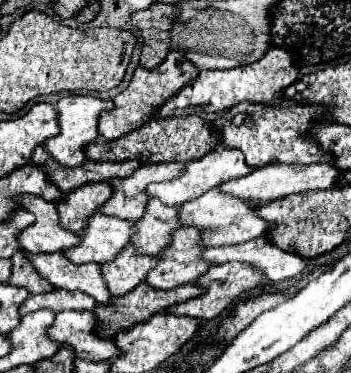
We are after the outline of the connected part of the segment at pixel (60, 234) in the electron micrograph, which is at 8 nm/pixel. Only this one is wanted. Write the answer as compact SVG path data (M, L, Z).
M18 196L16 200L24 210L36 216L36 224L22 230L18 240L24 250L38 254L38 252L64 252L68 248L78 246L80 236L62 228L56 204L46 202L38 196Z

